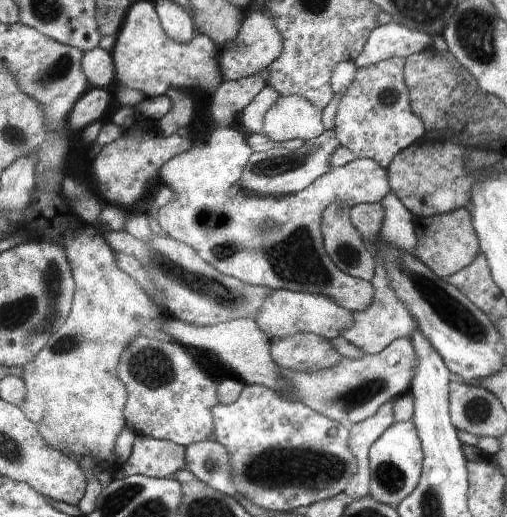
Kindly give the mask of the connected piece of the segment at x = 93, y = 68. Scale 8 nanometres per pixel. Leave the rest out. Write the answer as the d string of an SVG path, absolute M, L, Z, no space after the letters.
M101 46L83 53L82 71L93 88L107 87L117 77L111 52L104 51Z

